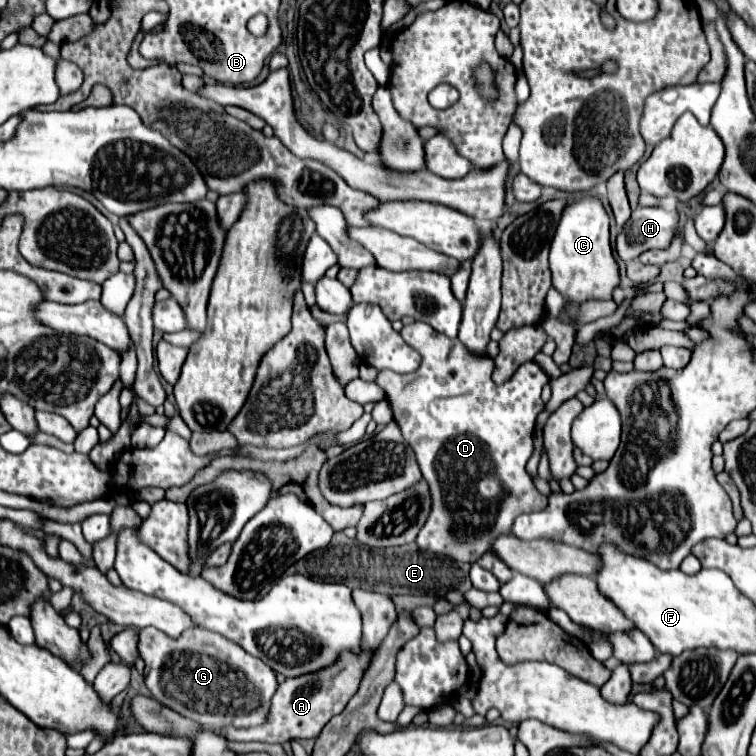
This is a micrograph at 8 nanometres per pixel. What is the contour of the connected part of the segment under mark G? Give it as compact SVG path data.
M153 627L141 629L139 633L139 653L145 661L145 685L151 691L153 699L171 711L211 729L221 729L227 725L233 727L253 727L265 723L267 707L271 703L273 693L277 691L275 671L267 667L261 659L245 653L239 645L229 643L223 635L207 631L207 629L191 629L179 635L177 639L163 635L163 631L155 631Z

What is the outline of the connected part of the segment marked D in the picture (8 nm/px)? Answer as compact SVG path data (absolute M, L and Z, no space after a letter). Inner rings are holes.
M423 321L405 325L401 329L401 337L407 345L419 351L419 369L407 375L383 369L379 371L375 383L385 391L393 419L399 425L403 439L413 449L423 479L431 491L431 513L419 531L417 545L423 551L475 563L485 551L491 549L499 535L511 533L515 515L547 507L547 497L535 489L525 465L535 451L533 431L537 415L545 409L541 389L549 377L535 361L529 361L523 363L523 367L519 367L519 371L507 383L495 385L491 379L493 359L471 357L458 338L437 337L433 327Z

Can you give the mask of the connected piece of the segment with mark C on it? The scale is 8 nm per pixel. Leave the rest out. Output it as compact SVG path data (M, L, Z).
M585 195L567 203L551 241L549 267L553 273L553 287L569 301L611 299L611 291L619 285L619 267L609 243L609 215L599 197Z

